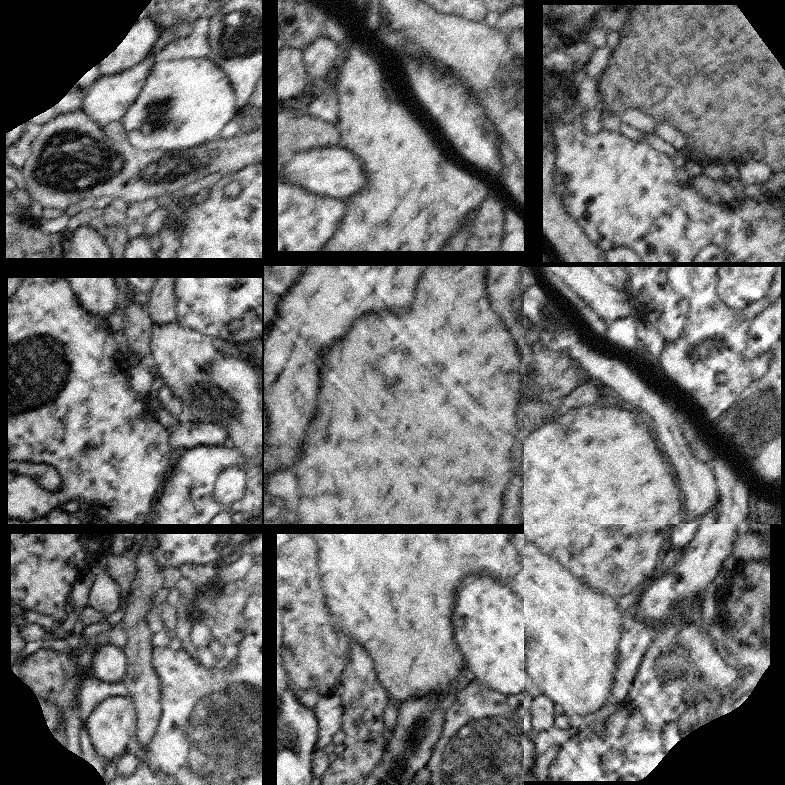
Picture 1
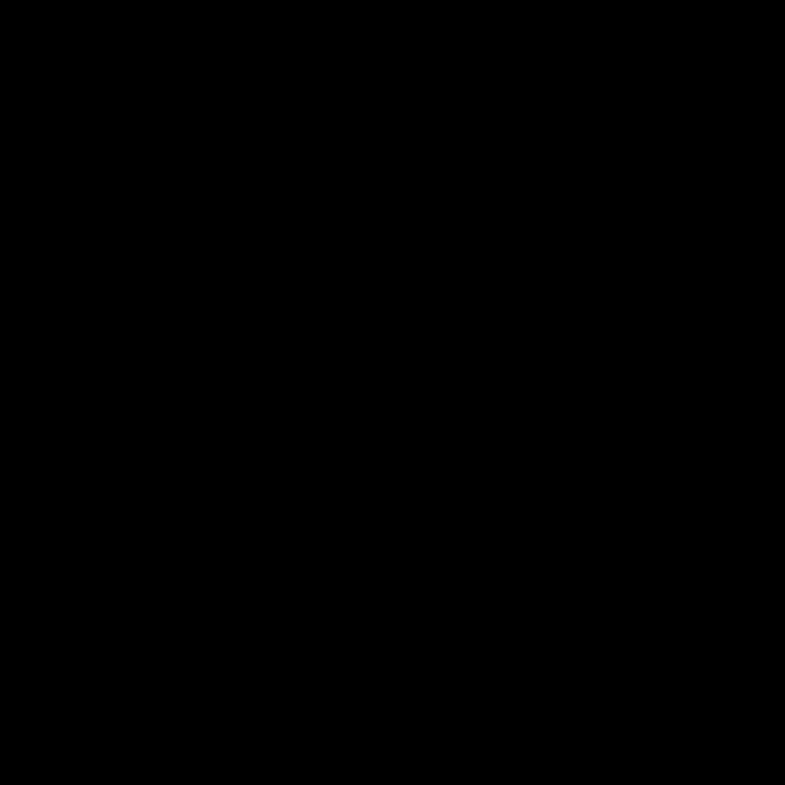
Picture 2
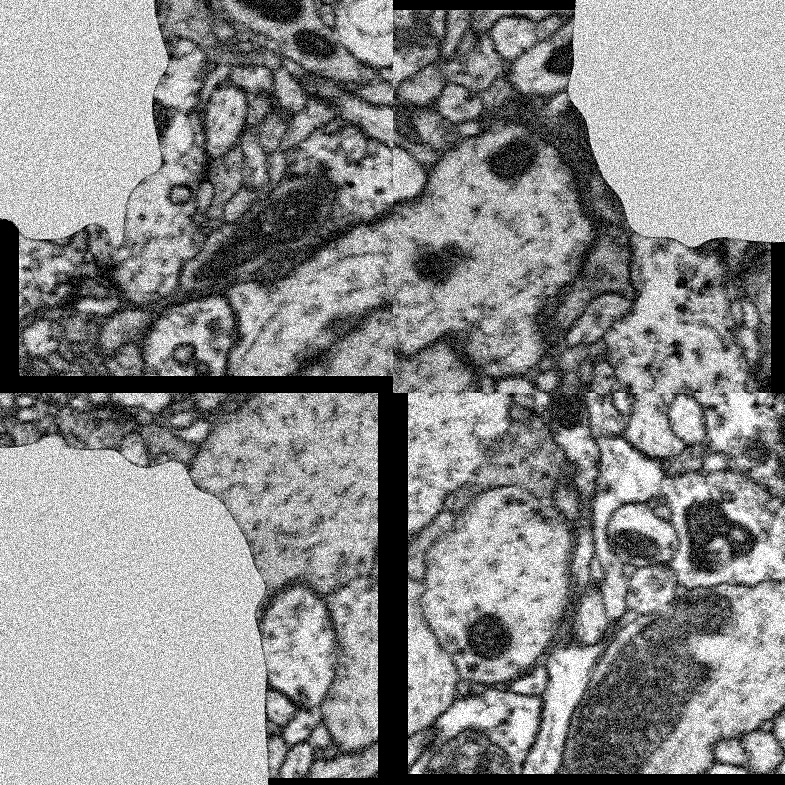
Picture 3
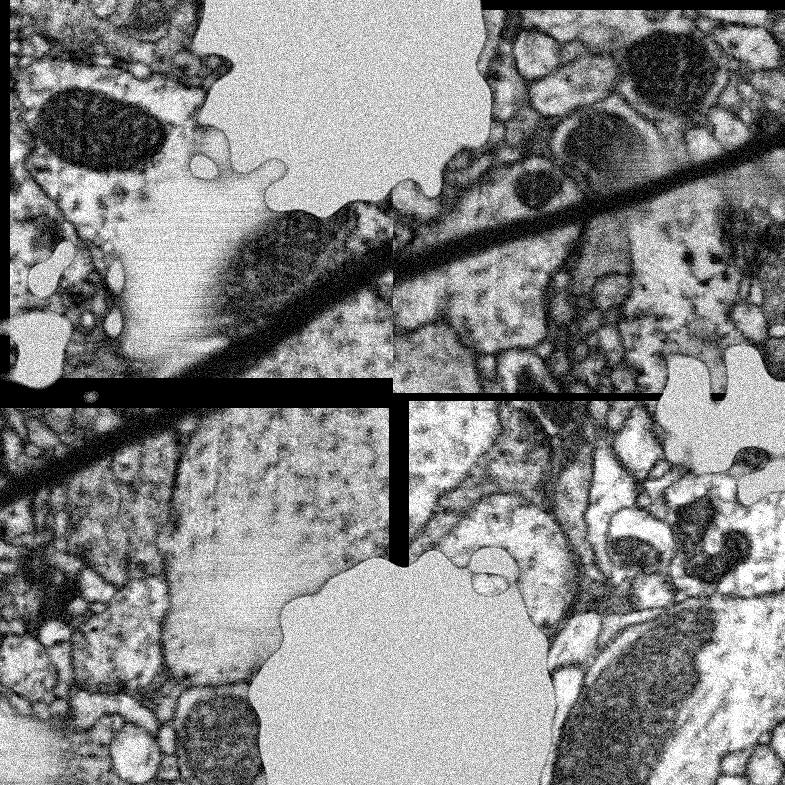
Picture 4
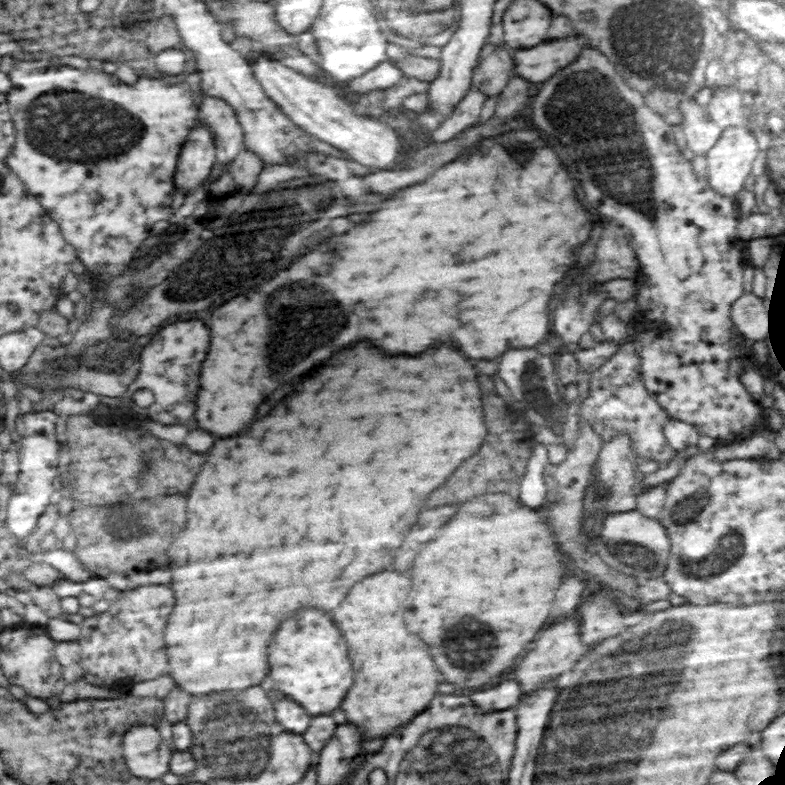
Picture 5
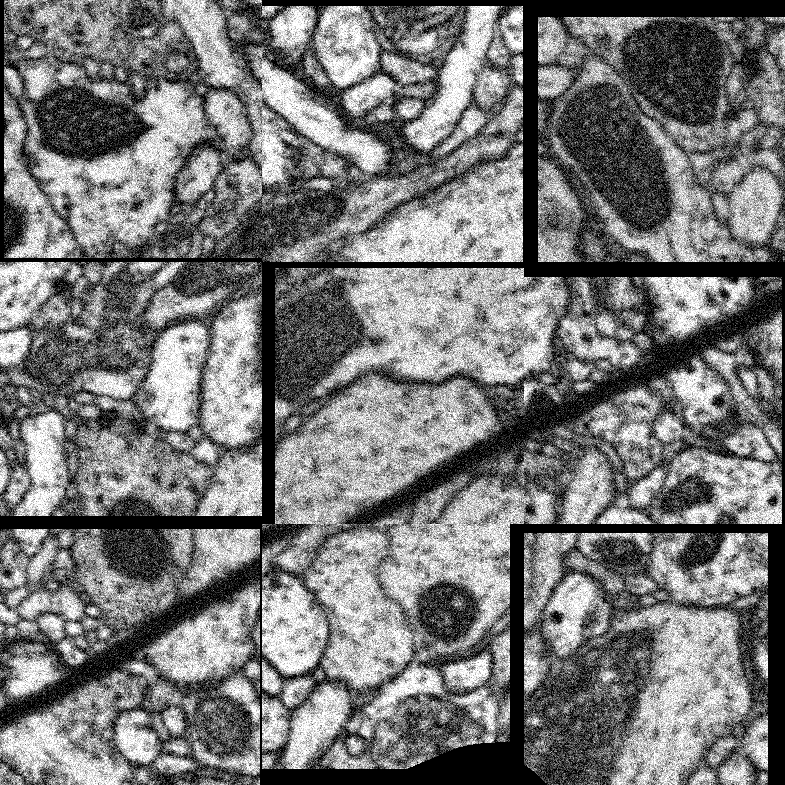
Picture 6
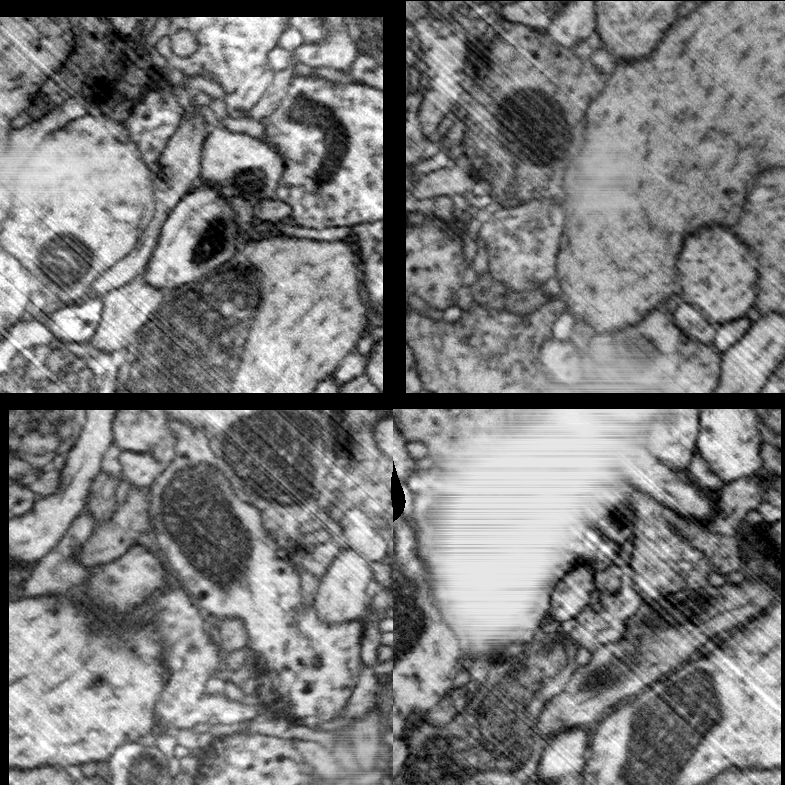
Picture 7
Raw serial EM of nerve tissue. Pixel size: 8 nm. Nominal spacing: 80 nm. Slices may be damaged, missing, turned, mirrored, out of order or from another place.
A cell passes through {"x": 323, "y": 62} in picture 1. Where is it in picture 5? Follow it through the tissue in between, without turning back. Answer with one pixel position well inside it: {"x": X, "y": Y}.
{"x": 467, "y": 113}

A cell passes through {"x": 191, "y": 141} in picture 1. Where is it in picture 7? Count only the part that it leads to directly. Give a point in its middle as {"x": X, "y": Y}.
{"x": 729, "y": 441}

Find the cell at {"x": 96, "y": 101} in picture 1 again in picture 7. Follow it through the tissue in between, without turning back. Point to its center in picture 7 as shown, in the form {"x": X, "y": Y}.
{"x": 672, "y": 437}

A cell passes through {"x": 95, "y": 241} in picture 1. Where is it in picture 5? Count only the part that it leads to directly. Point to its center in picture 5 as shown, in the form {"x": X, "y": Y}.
{"x": 197, "y": 159}

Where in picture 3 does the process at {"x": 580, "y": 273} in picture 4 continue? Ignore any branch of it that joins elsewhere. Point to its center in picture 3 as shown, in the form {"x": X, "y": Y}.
{"x": 607, "y": 269}

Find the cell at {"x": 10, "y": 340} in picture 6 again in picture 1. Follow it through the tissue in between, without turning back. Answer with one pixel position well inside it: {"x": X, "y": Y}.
{"x": 105, "y": 595}

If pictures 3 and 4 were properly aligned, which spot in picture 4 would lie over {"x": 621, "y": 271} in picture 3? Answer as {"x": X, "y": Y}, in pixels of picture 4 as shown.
{"x": 628, "y": 253}

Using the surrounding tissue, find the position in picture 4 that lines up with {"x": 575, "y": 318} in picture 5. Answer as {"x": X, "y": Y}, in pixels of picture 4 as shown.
{"x": 567, "y": 309}

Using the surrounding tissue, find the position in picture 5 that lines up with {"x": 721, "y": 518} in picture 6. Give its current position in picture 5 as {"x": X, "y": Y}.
{"x": 732, "y": 517}

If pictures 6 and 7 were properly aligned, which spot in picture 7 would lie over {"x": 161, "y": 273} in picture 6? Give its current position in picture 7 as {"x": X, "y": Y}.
{"x": 546, "y": 684}

